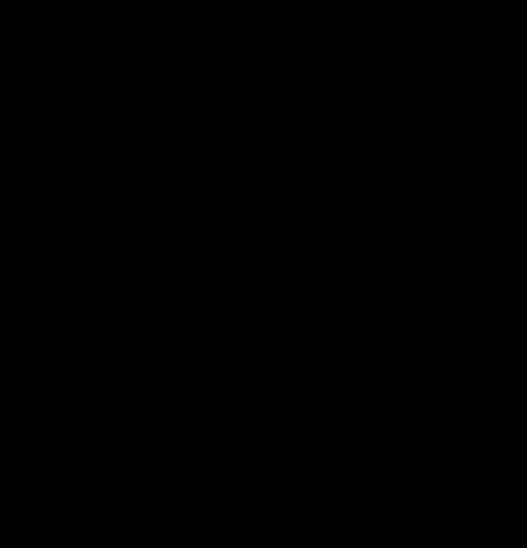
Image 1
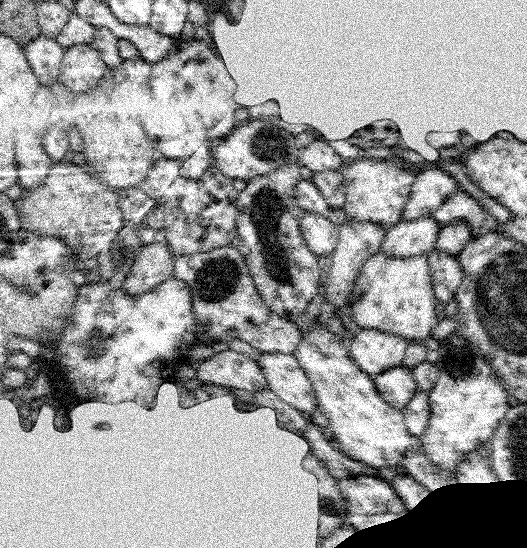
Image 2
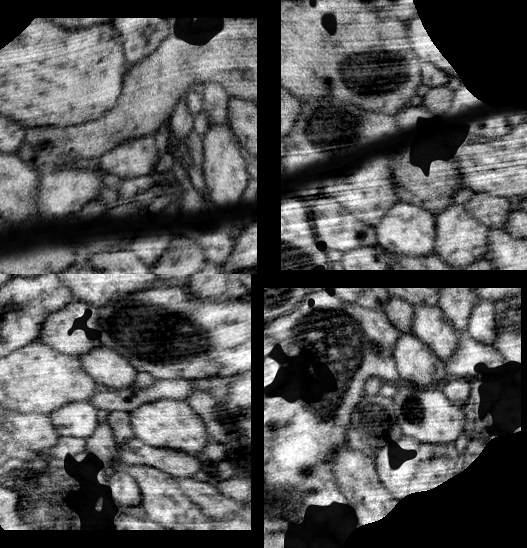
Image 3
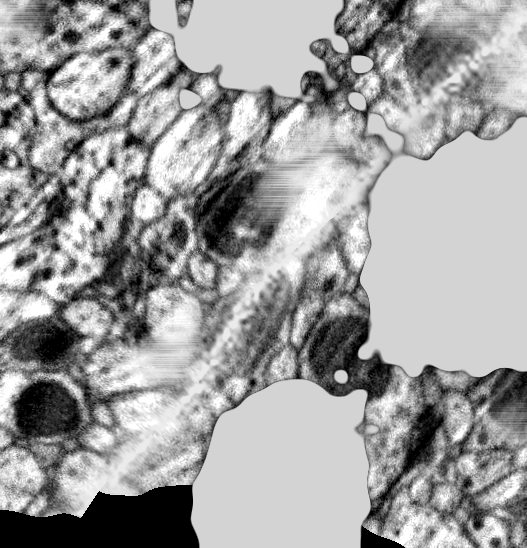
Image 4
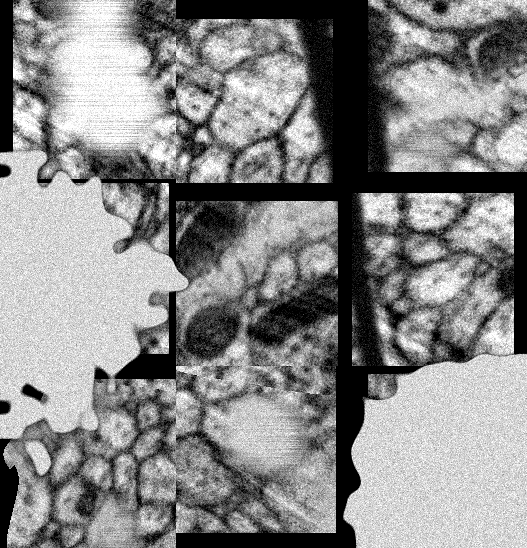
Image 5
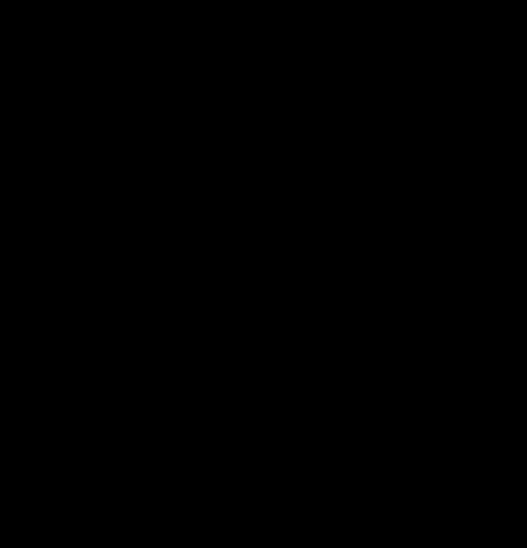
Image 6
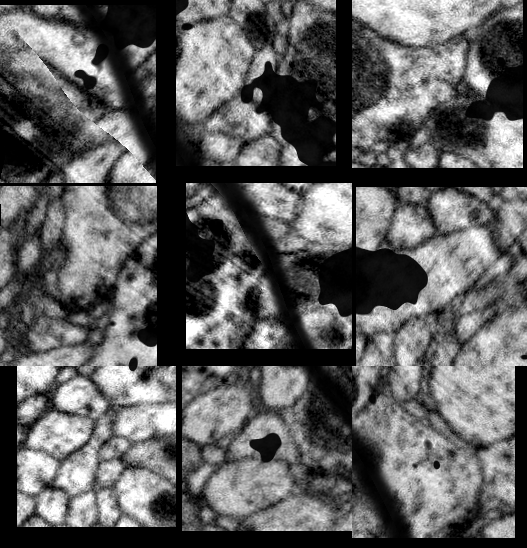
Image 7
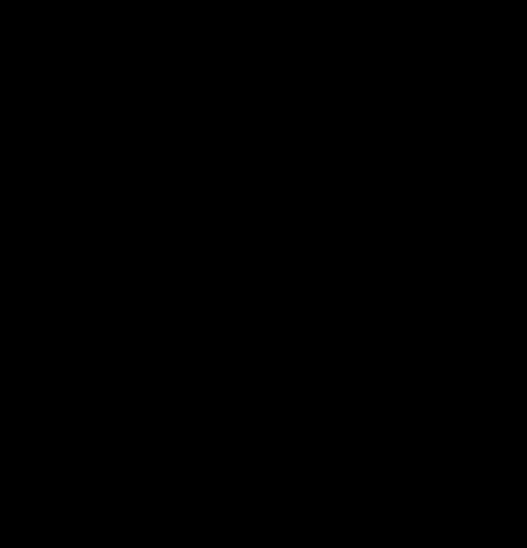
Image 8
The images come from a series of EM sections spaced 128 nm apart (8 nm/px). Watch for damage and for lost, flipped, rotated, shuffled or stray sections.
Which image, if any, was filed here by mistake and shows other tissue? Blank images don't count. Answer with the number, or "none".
none

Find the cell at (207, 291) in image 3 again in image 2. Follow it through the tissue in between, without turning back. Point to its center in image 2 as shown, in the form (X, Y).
(318, 157)

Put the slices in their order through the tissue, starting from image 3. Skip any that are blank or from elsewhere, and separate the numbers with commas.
3, 5, 2, 7, 4

